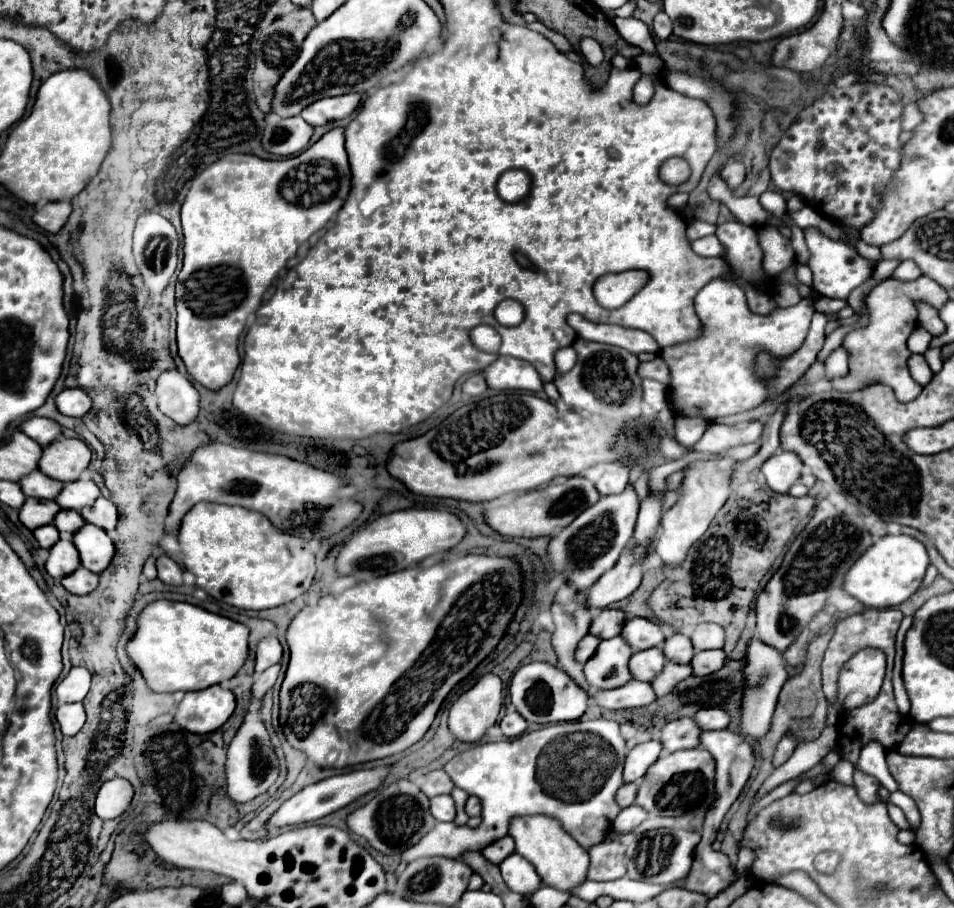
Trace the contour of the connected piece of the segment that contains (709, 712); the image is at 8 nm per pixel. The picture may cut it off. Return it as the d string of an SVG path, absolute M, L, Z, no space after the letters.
M703 708L701 712L697 712L697 716L693 716L699 724L701 730L723 730L729 724L729 714L723 712L721 708Z

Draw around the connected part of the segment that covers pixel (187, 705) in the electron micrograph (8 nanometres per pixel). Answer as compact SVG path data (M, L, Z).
M223 686L187 692L179 702L175 722L193 734L207 734L221 728L235 710L235 694Z

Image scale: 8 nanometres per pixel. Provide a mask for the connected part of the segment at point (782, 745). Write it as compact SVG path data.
M787 735L781 738L781 742L777 744L777 750L775 750L775 754L773 754L773 766L777 768L777 766L781 766L783 762L787 762L789 757L793 754L793 736Z

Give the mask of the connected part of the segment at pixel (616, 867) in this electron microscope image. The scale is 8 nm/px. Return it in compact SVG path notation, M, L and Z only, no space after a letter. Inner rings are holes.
M603 840L601 844L595 844L589 848L589 870L587 880L617 880L623 878L625 868L625 844L619 840Z

